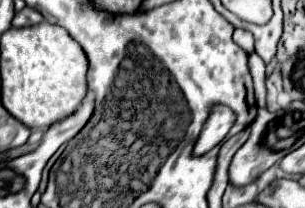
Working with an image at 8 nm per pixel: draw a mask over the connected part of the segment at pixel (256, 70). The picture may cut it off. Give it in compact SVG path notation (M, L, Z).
M251 53L249 57L249 69L253 75L253 85L255 85L255 101L259 107L267 107L265 105L265 63L257 57L257 53Z

